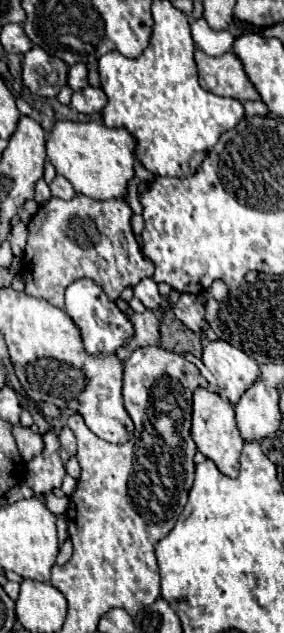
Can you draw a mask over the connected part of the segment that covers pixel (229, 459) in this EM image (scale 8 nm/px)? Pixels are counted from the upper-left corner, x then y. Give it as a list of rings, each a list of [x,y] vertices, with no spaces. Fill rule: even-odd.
[[[198,387],[194,391],[194,403],[192,403],[192,427],[190,427],[190,435],[198,447],[198,451],[202,455],[206,455],[208,459],[212,459],[216,463],[216,467],[228,475],[228,477],[236,477],[238,469],[240,469],[240,453],[242,453],[242,445],[244,439],[238,433],[236,427],[236,419],[234,419],[234,407],[222,399],[216,393],[210,393],[208,389]]]

